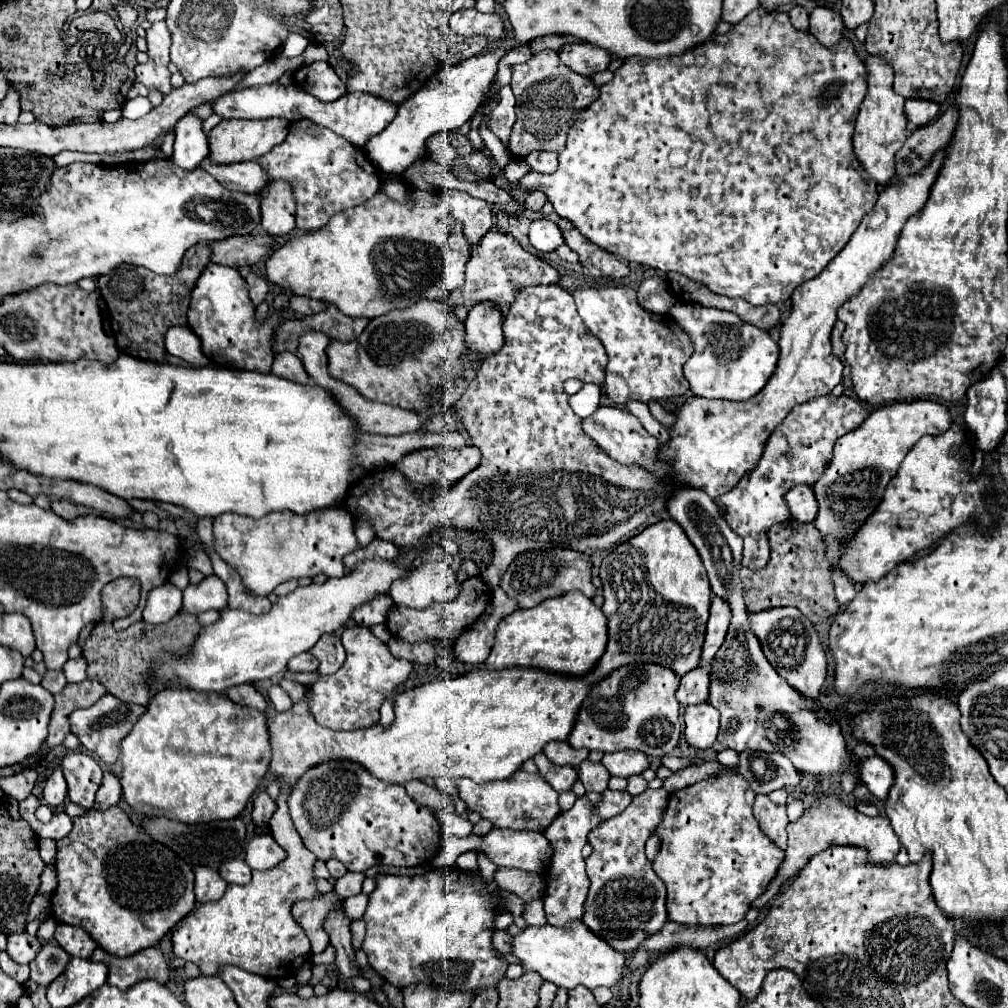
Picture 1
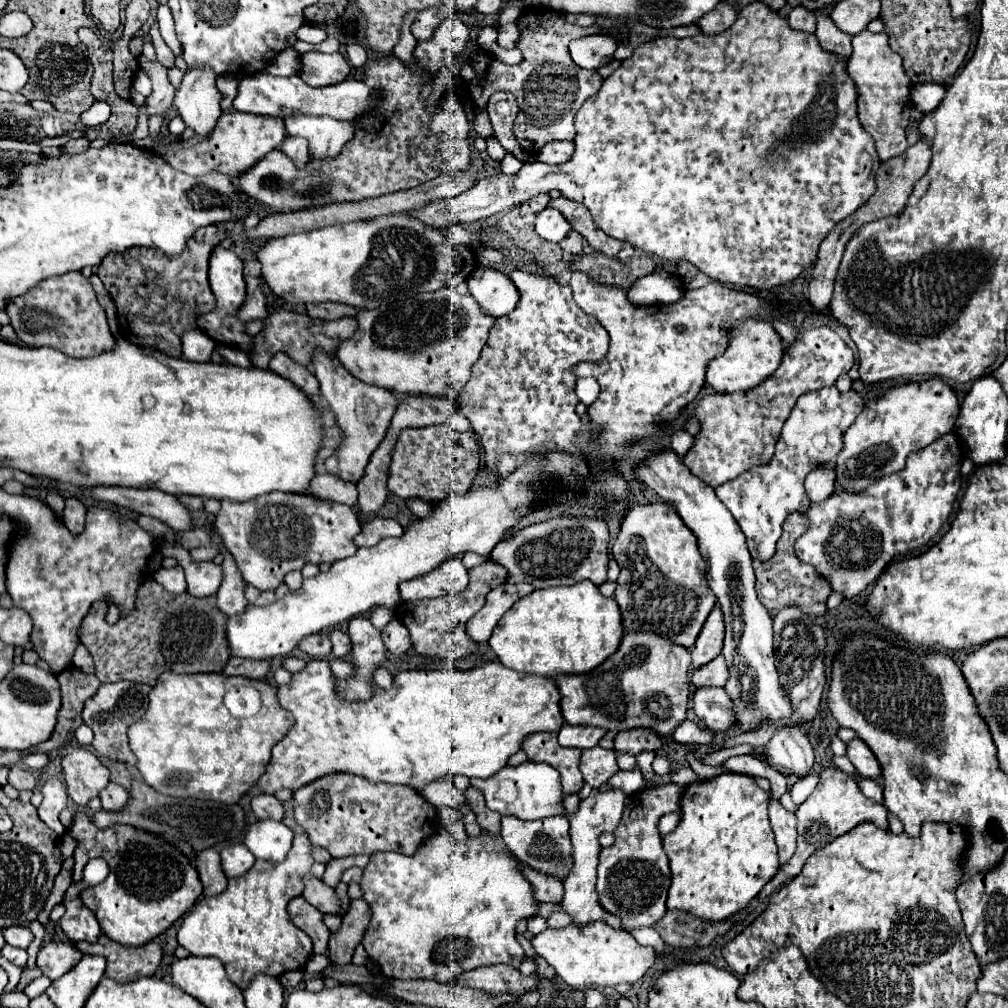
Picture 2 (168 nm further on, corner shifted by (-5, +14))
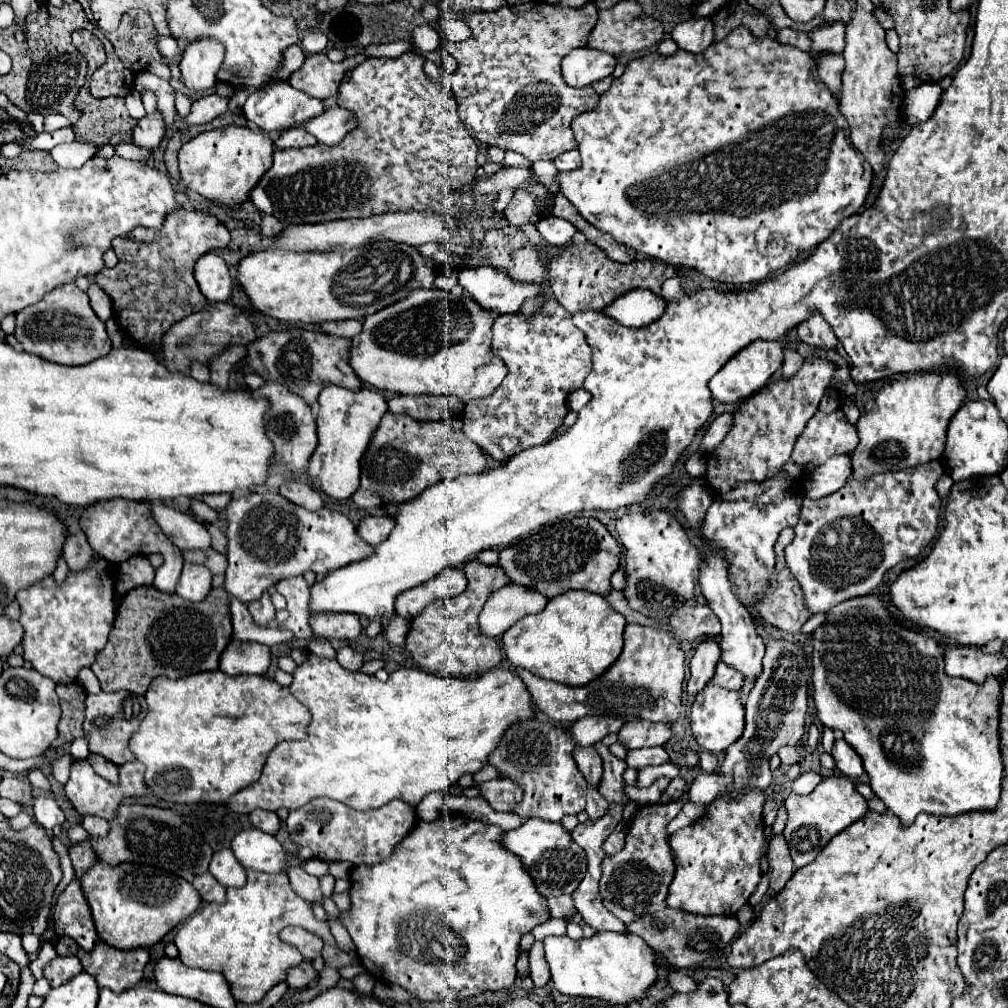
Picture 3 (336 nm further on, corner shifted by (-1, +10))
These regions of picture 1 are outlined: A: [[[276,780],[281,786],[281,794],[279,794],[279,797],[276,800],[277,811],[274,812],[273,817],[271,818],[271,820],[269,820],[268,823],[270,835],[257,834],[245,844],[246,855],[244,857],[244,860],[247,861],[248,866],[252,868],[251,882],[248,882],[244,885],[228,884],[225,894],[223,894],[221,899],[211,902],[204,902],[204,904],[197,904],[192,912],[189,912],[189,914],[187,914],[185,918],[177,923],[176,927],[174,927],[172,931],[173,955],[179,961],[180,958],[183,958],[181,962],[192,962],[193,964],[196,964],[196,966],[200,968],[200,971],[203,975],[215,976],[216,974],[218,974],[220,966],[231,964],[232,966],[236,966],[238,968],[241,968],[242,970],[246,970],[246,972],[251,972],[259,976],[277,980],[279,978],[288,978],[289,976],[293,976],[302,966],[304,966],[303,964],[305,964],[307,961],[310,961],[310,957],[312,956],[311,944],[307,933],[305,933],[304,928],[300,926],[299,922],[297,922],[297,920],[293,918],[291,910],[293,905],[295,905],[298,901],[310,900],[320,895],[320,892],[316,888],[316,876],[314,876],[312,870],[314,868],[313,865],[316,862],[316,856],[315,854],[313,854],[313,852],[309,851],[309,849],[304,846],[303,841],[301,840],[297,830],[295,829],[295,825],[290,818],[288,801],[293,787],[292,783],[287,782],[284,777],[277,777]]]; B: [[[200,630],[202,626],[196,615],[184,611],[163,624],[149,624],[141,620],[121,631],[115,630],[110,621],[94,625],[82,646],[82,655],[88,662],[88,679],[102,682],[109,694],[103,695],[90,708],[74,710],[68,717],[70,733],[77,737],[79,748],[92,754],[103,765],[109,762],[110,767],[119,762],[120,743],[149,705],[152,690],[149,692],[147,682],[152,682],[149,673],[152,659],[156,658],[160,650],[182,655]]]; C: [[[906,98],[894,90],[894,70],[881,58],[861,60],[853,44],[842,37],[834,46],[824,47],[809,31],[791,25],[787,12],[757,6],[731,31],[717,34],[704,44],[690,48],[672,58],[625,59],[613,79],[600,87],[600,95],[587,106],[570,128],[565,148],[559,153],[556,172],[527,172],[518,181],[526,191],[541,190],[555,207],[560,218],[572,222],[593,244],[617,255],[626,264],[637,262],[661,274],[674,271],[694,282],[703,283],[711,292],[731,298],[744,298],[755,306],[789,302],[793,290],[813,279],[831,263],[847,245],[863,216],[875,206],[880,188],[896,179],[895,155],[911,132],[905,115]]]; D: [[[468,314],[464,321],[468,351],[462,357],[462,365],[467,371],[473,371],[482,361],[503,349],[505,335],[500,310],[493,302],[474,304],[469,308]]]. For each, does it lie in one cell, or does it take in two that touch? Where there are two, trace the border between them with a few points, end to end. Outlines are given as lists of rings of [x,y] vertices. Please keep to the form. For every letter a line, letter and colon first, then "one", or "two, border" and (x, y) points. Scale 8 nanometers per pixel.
A: two, border (270, 835), (283, 851), (285, 857), (279, 863), (267, 869), (252, 869)
B: two, border (109, 693), (122, 700), (145, 707)
C: two, border (864, 62), (867, 71), (867, 89), (856, 115), (851, 144), (857, 164), (879, 188)
D: one

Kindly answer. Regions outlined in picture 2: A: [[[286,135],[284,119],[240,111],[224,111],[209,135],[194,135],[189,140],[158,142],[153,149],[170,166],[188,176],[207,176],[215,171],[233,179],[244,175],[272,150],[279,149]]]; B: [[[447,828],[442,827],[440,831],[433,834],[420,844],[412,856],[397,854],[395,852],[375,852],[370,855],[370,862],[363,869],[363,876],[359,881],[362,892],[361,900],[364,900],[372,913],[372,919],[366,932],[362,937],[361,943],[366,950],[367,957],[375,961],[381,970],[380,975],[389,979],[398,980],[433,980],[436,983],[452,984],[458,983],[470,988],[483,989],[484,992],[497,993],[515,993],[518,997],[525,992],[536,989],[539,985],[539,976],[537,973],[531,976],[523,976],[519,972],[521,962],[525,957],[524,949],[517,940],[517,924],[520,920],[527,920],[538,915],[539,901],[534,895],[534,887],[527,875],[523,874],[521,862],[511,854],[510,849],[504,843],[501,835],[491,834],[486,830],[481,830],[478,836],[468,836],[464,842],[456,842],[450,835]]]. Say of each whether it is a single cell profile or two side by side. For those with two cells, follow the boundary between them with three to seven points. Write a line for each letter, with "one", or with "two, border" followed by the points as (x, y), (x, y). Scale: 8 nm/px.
A: one
B: two, border (518, 969), (503, 963), (475, 967), (463, 972), (455, 980), (456, 982)

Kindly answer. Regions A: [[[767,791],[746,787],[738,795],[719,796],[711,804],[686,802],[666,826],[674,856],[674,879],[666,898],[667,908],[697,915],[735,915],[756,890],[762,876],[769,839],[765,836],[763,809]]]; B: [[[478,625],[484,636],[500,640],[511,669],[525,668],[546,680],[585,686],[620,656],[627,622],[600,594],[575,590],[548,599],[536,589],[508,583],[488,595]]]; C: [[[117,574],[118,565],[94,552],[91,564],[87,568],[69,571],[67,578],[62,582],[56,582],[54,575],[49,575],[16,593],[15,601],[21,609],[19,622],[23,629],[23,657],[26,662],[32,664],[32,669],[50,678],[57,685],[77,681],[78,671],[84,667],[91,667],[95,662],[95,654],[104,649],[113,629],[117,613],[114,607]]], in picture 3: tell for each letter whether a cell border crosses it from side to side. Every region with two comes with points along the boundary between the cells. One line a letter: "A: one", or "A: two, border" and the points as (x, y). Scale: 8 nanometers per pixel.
A: two, border (705, 807), (704, 812), (699, 817), (678, 829), (669, 837)
B: two, border (549, 599), (543, 608), (536, 613), (528, 613), (520, 617), (499, 637), (500, 639)
C: one

